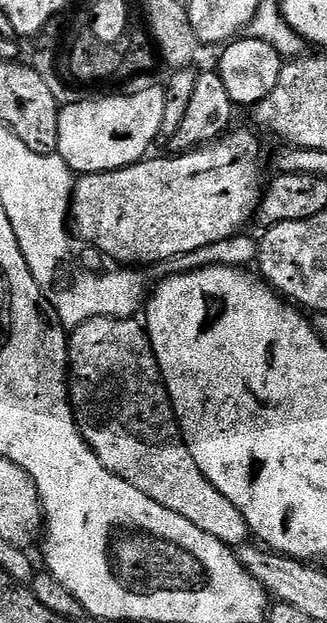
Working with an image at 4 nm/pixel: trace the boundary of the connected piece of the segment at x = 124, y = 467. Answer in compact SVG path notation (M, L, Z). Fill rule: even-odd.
M101 314L71 333L74 376L84 383L84 400L92 411L92 429L87 429L86 438L100 455L100 461L116 476L138 486L138 490L154 498L154 502L166 506L166 510L174 510L174 514L182 514L186 522L194 522L194 526L206 530L206 534L218 538L223 544L239 546L250 536L244 513L212 485L210 478L206 478L198 468L198 462L194 462L194 454L190 454L180 433L180 420L164 384L156 351L152 349L152 339L148 337L147 327L138 321L136 318Z

